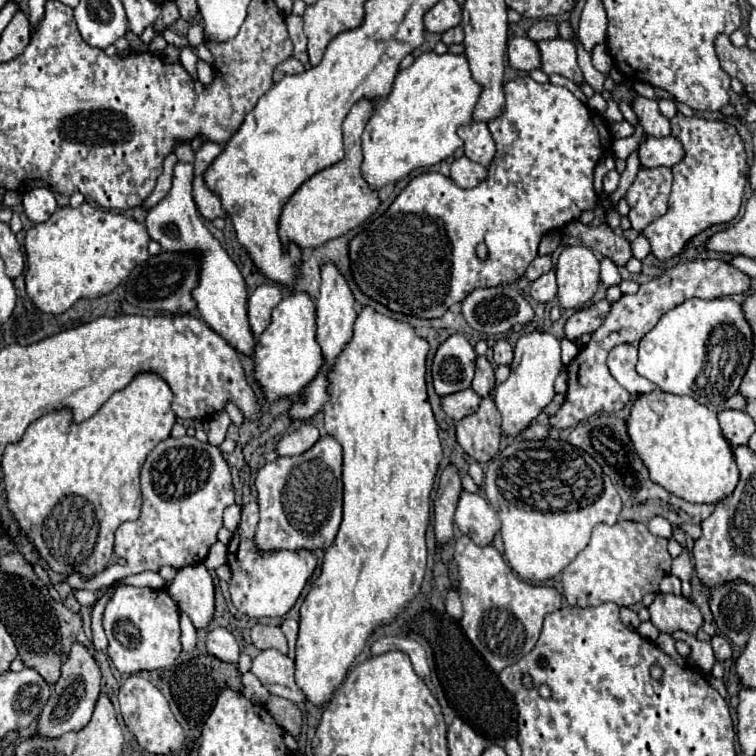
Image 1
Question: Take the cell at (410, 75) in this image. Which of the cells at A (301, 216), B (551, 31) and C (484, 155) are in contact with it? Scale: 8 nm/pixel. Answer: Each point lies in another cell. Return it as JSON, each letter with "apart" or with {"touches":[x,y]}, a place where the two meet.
{"A":{"touches":[362,154]},"B":"apart","C":{"touches":[458,135]}}

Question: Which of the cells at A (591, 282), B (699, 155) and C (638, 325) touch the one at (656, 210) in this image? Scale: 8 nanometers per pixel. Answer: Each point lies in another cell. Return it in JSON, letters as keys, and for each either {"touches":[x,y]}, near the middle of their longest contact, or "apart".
{"A":"apart","B":{"touches":[667,202]},"C":"apart"}

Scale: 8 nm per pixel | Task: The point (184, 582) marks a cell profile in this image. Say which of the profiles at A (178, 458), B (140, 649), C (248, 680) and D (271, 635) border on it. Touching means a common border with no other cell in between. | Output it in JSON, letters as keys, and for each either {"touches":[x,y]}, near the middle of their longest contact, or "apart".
{"A":{"touches":[189,565]},"B":{"touches":[173,601]},"C":"apart","D":"apart"}

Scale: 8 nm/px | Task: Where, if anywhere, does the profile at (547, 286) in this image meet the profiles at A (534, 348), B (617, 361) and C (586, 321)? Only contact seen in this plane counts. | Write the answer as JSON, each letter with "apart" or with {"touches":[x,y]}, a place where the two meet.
{"A":"apart","B":"apart","C":"apart"}

